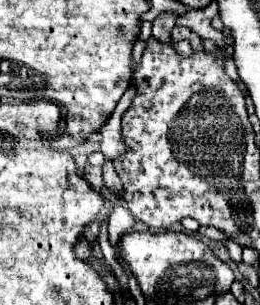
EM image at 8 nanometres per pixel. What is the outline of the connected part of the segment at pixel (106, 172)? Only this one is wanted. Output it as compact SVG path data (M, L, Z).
M105 162L105 166L103 166L103 180L105 180L105 188L107 188L113 196L121 198L123 186L121 186L121 180L119 180L119 176L117 176L117 172L115 172L115 168L113 168L111 162Z

